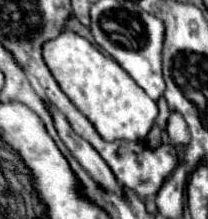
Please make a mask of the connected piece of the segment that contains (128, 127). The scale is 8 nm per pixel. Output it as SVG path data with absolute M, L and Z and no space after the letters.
M69 29L43 45L43 59L61 91L95 125L97 133L105 141L143 141L147 137L159 115L157 103L121 69L115 59L103 55L95 45Z

